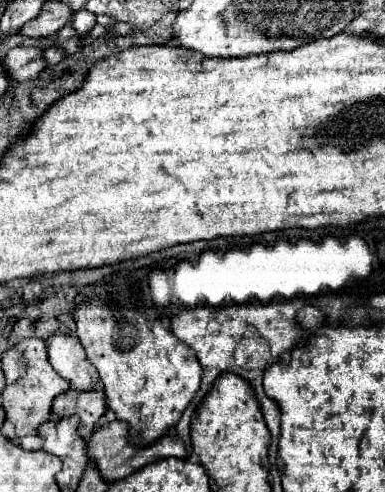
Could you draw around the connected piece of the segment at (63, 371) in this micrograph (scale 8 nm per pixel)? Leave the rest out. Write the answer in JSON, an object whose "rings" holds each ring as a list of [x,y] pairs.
{"rings":[[[51,335],[47,339],[47,353],[53,369],[63,379],[69,379],[73,389],[95,389],[99,379],[97,369],[87,361],[85,349],[75,335]]]}

